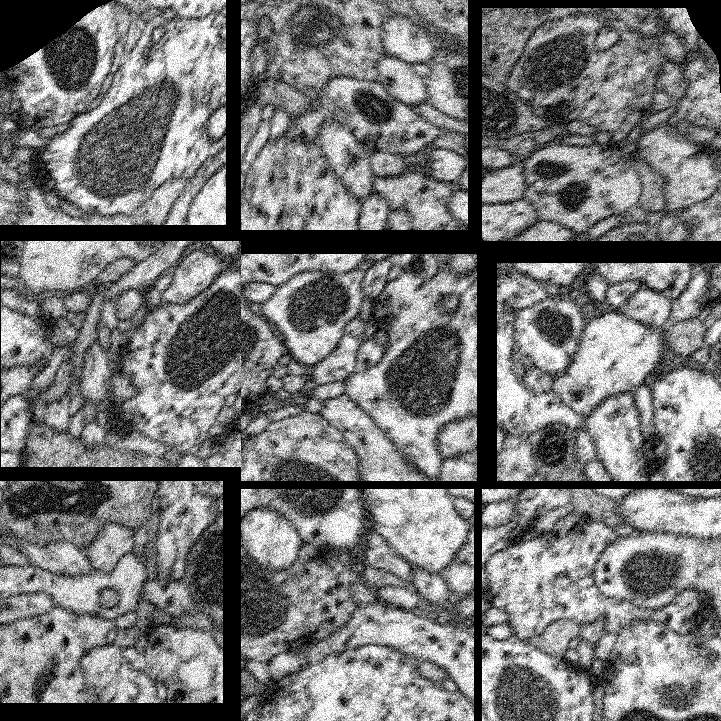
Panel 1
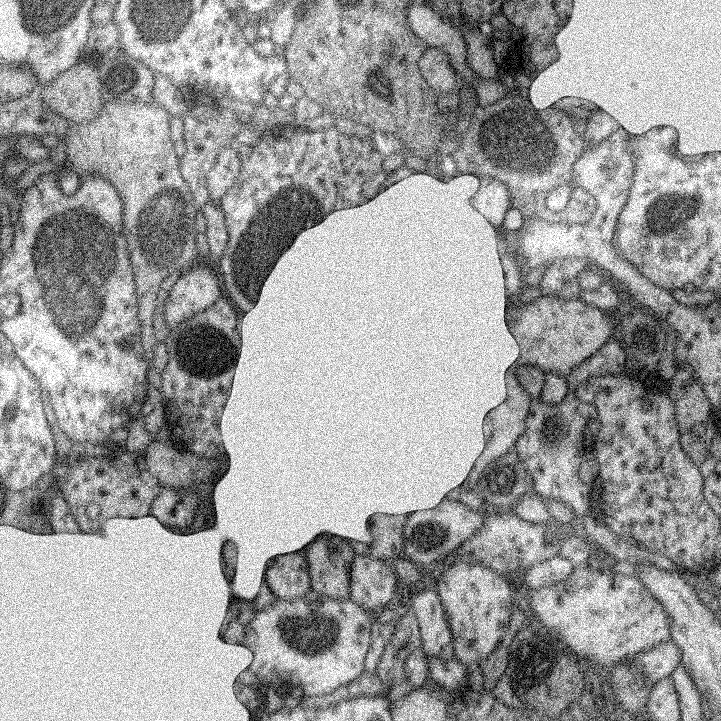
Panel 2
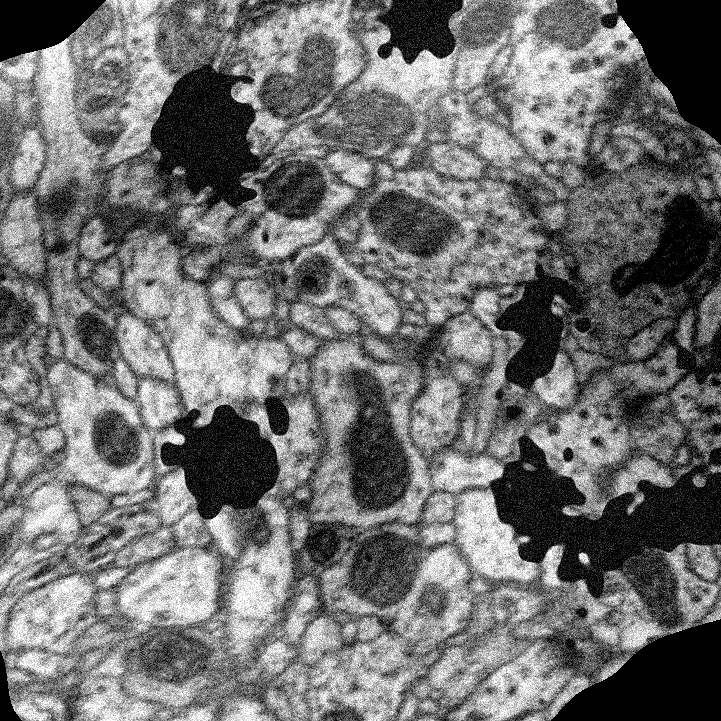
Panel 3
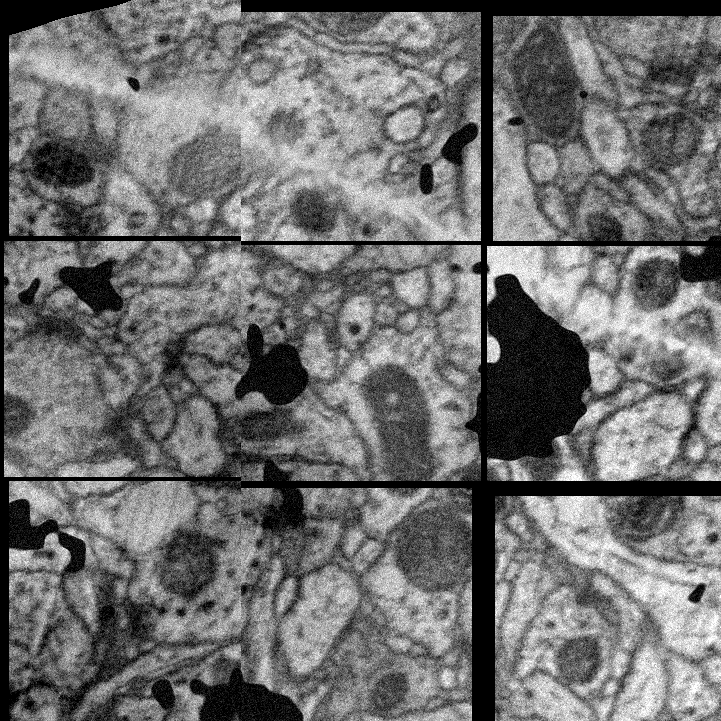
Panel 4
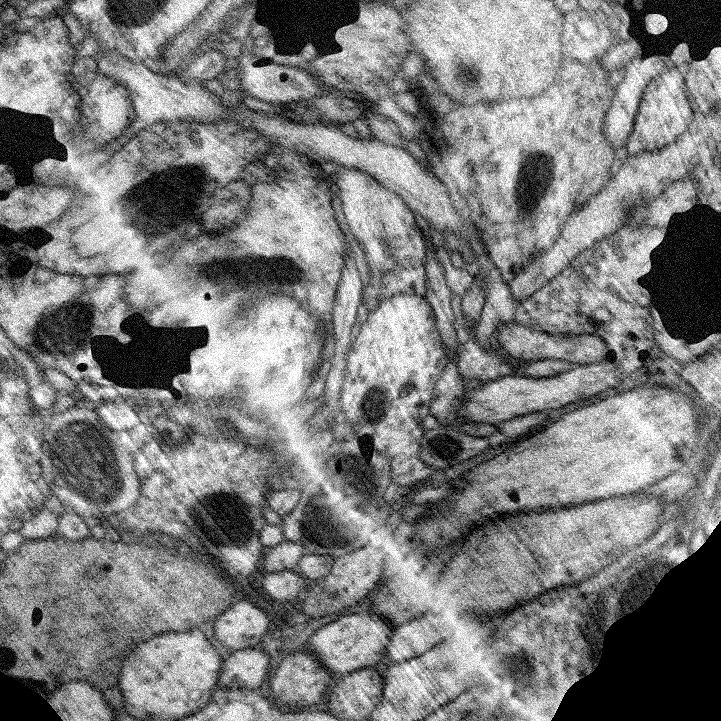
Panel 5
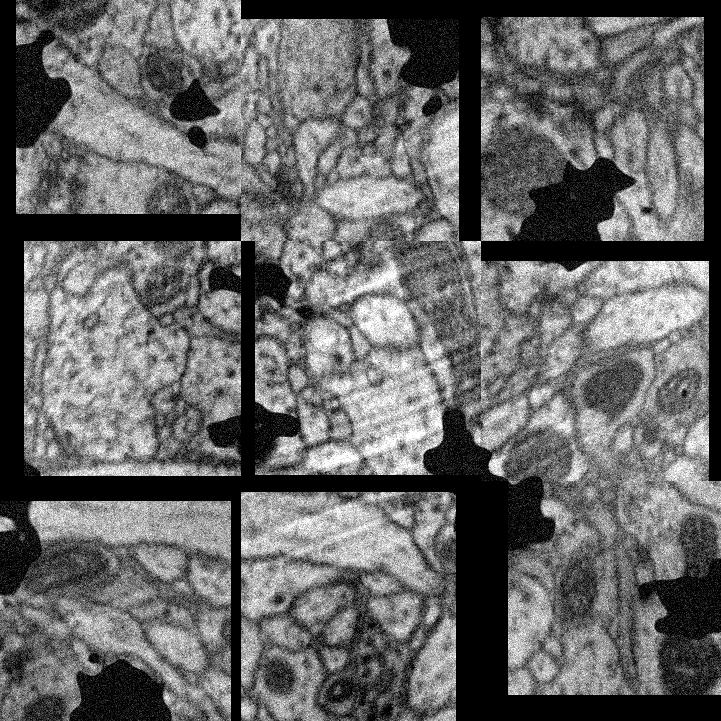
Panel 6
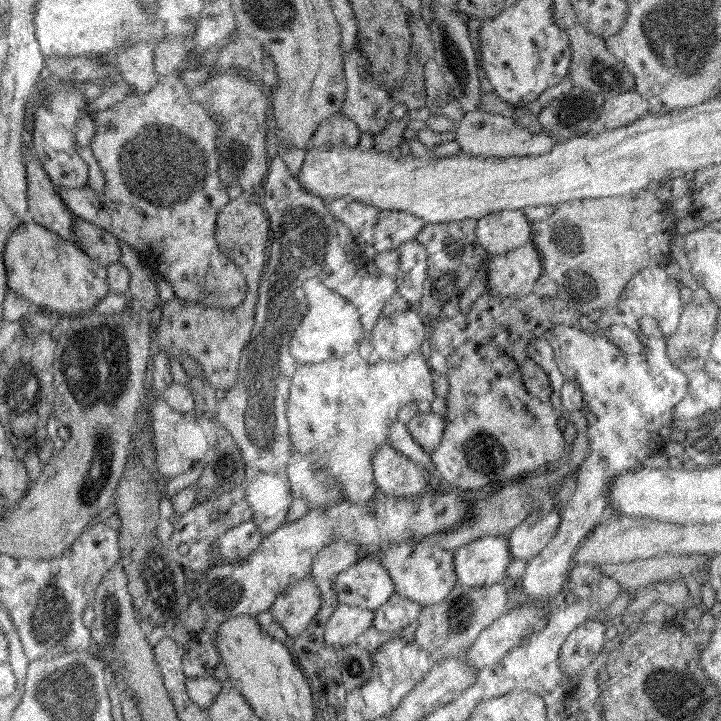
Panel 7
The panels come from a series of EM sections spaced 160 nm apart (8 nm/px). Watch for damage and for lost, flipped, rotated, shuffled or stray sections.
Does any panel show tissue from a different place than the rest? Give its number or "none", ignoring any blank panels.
5

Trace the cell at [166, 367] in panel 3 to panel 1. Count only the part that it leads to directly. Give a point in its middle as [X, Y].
[448, 166]

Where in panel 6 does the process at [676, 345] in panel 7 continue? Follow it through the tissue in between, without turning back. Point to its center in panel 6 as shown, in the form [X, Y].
[31, 309]

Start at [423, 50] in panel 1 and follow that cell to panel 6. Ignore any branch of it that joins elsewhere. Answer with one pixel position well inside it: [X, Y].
[164, 563]

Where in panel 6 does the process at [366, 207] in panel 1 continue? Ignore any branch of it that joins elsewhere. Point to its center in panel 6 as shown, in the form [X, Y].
[315, 422]

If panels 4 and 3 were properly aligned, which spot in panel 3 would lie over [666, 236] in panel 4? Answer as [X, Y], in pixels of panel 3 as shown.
[66, 390]

